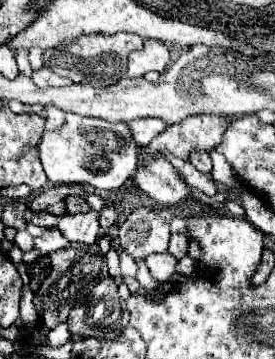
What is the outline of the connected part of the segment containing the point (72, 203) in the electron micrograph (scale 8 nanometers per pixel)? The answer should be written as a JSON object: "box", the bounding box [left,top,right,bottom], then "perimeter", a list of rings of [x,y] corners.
{"box":[67,196,89,214],"perimeter":[[[67,196],[67,212],[69,214],[85,214],[89,212],[89,204],[87,200],[83,200],[81,196]]]}

